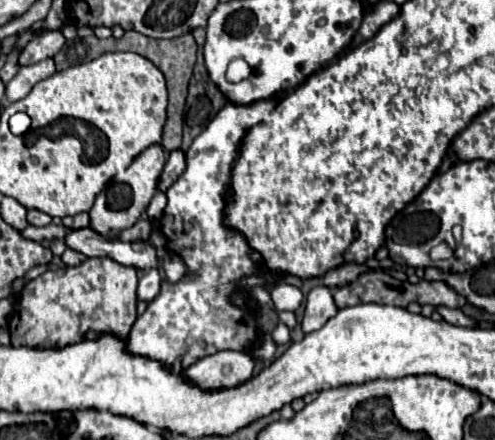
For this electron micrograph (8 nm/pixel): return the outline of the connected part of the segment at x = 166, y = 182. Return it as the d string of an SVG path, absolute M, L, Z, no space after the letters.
M181 149L171 151L159 179L159 191L167 191L175 183L175 179L183 173L183 169L185 169L185 153Z

